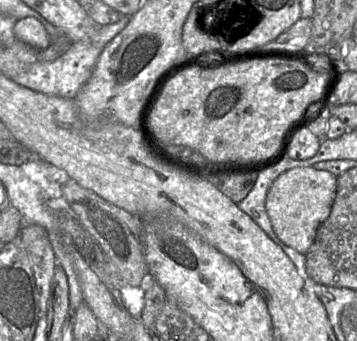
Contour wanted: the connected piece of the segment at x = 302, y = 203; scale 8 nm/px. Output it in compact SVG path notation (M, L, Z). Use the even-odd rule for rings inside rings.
M314 167L288 170L272 183L265 208L277 237L287 246L305 255L315 241L319 226L328 218L337 191L337 177Z

